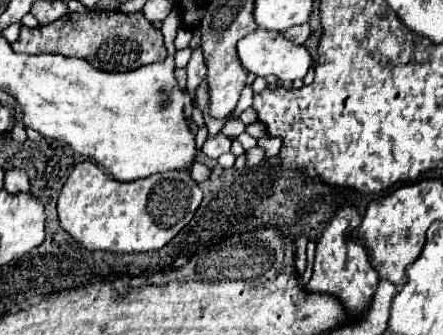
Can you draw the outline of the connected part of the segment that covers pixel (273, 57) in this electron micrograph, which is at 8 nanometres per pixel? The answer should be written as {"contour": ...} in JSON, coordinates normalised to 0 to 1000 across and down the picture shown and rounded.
{"contour":[[[580,84],[571,101],[558,101],[535,131],[535,167],[544,179],[544,197],[576,221],[576,227],[621,227],[630,239],[670,239],[688,233],[698,197],[702,197],[702,161],[688,149],[688,137],[666,137],[661,125],[643,119],[630,96],[607,96]]]}

